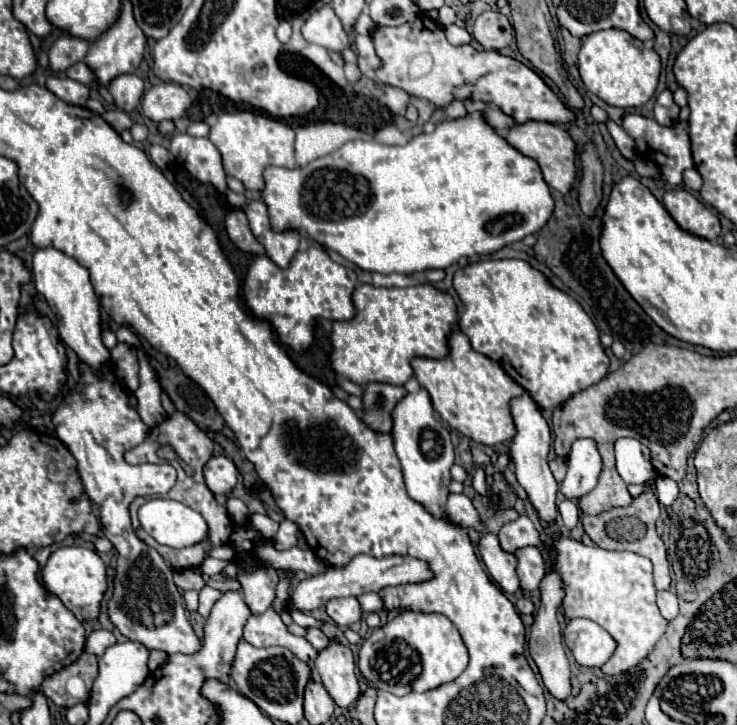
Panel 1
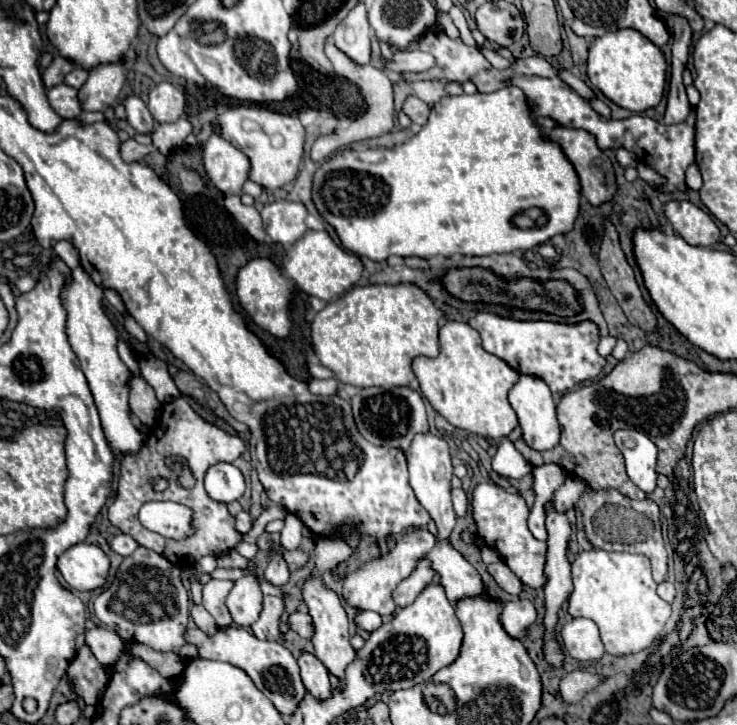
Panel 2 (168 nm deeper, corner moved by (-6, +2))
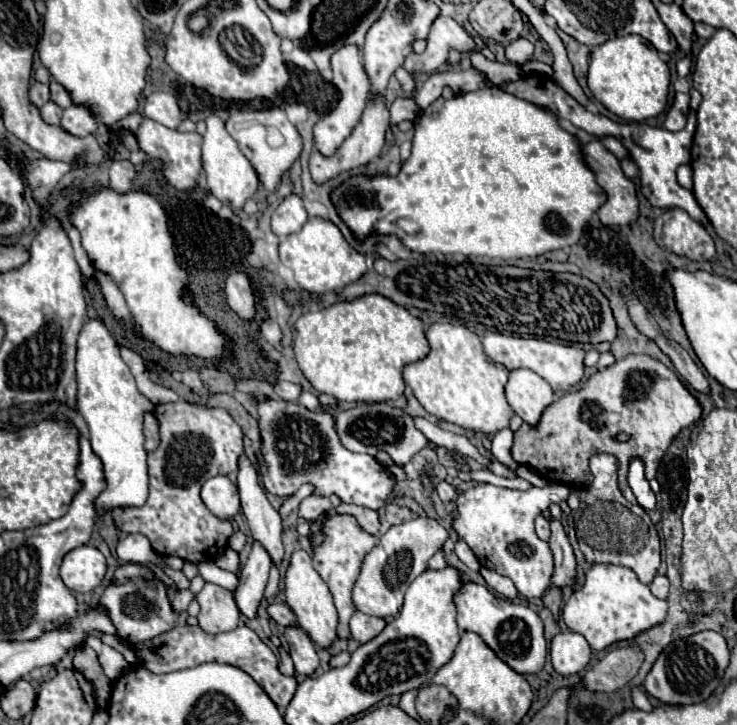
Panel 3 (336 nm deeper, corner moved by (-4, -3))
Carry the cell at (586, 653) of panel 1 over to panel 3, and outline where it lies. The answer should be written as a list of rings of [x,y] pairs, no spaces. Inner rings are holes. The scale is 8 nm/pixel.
[[[559,633],[551,641],[551,665],[559,675],[579,673],[591,659],[591,647],[579,633]]]

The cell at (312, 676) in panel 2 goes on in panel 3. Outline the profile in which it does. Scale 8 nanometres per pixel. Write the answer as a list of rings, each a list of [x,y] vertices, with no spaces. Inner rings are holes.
[[[289,625],[285,627],[285,639],[289,643],[289,655],[295,663],[295,671],[305,677],[315,673],[319,667],[319,657],[311,637],[299,625]]]

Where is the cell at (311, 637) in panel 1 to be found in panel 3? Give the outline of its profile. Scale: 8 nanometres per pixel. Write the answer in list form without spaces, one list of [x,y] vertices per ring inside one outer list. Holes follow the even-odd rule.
[[[271,603],[267,607],[267,613],[271,615],[271,619],[275,619],[279,625],[287,627],[291,623],[297,623],[295,617],[293,617],[293,611],[287,607],[287,605],[281,605],[281,603]]]

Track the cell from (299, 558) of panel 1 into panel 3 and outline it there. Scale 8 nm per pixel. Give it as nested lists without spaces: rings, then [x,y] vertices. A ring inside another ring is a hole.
[[[225,549],[225,551],[215,559],[215,563],[217,563],[221,569],[231,571],[231,573],[235,573],[235,561],[237,561],[237,553],[233,553],[231,549]]]

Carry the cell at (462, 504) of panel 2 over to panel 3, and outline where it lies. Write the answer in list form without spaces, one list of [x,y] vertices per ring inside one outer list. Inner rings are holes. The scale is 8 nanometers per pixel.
[[[439,481],[439,483],[435,485],[435,489],[437,489],[437,493],[439,493],[439,497],[441,497],[443,503],[453,501],[453,499],[457,497],[457,491],[455,491],[447,481]]]

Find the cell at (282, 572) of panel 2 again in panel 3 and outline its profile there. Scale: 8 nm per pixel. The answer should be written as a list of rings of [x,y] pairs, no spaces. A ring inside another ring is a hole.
[[[241,453],[239,455],[239,473],[237,473],[237,489],[241,497],[241,511],[245,513],[253,539],[261,541],[275,563],[283,559],[283,541],[281,541],[281,515],[265,497],[265,489],[259,483],[257,469],[253,461]]]

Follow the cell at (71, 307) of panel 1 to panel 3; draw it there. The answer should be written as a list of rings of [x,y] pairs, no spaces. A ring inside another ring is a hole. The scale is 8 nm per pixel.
[[[87,319],[77,341],[77,411],[87,423],[91,449],[103,463],[105,489],[95,499],[97,517],[103,517],[105,513],[119,507],[141,507],[147,501],[147,451],[143,447],[143,415],[153,407],[155,405],[137,389],[129,367],[119,355],[119,345],[115,343],[107,327],[101,321]]]

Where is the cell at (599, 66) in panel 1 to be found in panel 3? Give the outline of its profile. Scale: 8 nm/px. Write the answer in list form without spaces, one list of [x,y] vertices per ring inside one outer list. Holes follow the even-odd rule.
[[[625,35],[605,41],[591,53],[587,85],[597,101],[625,121],[645,121],[649,117],[657,117],[667,105],[669,83],[671,73],[667,63],[641,35]]]

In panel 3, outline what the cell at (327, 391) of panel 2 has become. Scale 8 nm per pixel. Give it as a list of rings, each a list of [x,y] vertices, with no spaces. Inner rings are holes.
[[[273,381],[271,387],[285,401],[295,401],[299,397],[299,393],[301,393],[301,387],[295,385],[295,383],[289,383],[289,381]]]

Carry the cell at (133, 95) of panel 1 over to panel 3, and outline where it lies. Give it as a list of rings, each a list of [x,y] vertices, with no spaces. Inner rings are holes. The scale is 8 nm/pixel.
[[[143,119],[135,137],[139,141],[139,147],[149,157],[161,161],[161,173],[175,189],[187,191],[187,189],[193,189],[197,185],[201,169],[203,169],[203,161],[201,161],[201,141],[203,141],[203,137],[199,133],[181,133],[181,131],[169,129],[161,123],[157,123],[157,121]]]

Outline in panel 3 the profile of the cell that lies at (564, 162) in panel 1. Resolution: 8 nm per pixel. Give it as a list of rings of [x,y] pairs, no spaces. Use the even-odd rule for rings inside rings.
[[[593,141],[585,147],[587,163],[597,175],[597,183],[607,193],[607,203],[597,211],[603,225],[631,225],[639,217],[639,197],[635,183],[625,177],[619,159],[605,149],[603,143]]]

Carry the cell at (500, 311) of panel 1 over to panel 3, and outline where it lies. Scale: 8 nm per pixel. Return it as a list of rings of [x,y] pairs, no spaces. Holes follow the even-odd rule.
[[[487,331],[483,335],[483,349],[495,363],[505,365],[507,369],[521,369],[521,367],[533,369],[553,387],[553,391],[567,391],[569,387],[579,383],[585,369],[583,365],[585,351],[573,345],[559,345],[559,343],[541,341],[541,339],[525,339],[515,334]]]

